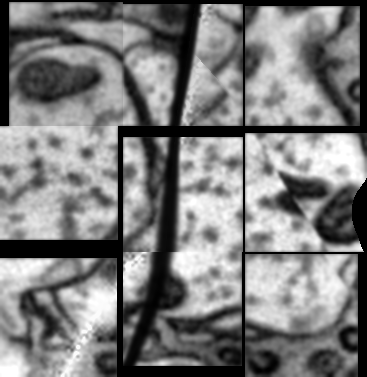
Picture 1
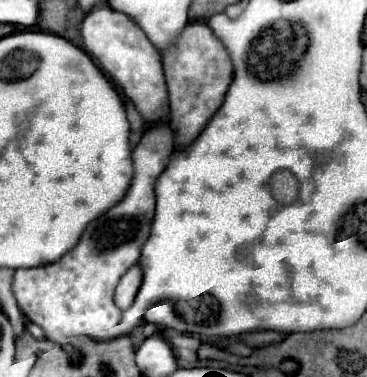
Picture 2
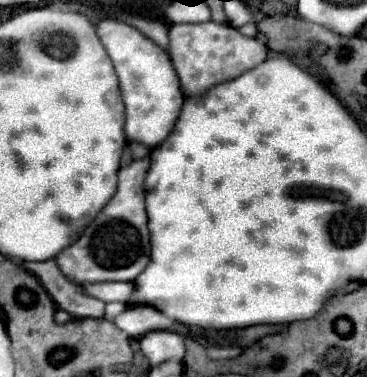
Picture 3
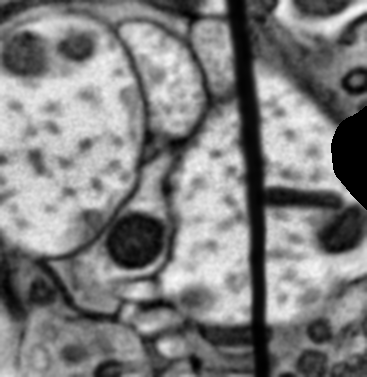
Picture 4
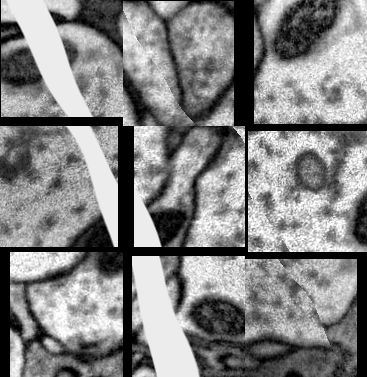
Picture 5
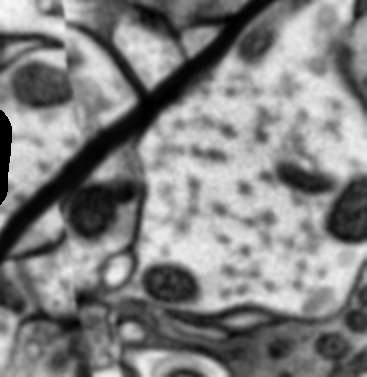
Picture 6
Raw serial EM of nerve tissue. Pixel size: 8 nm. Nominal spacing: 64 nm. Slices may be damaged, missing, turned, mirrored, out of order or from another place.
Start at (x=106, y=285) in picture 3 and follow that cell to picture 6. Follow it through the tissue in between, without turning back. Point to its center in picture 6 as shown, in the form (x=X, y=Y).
(x=119, y=268)

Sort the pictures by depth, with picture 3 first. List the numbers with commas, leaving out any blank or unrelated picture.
3, 4, 1, 6, 5, 2

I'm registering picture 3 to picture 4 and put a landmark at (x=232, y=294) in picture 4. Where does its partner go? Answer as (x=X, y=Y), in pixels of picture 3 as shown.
(x=214, y=297)

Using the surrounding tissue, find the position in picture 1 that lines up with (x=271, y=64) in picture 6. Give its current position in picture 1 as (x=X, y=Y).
(x=263, y=76)

